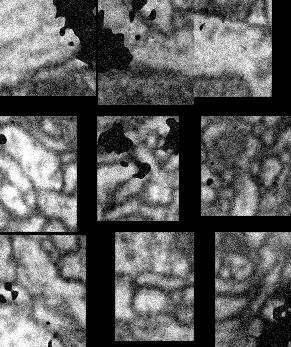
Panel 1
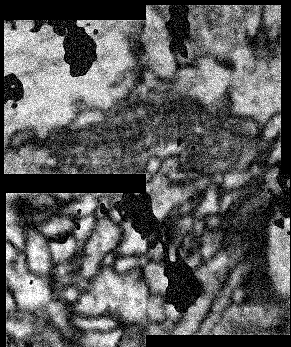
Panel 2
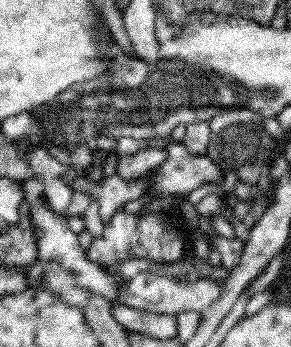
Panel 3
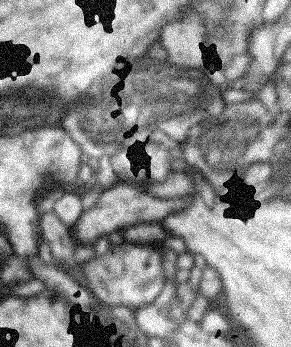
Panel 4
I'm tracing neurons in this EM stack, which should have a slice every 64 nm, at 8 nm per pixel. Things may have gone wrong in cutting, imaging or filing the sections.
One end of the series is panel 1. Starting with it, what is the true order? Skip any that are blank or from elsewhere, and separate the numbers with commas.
1, 3, 2, 4

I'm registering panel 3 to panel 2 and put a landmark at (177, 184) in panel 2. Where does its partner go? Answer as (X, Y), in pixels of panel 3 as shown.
(202, 162)

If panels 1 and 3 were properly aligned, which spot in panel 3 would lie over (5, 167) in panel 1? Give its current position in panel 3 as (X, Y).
(18, 181)

